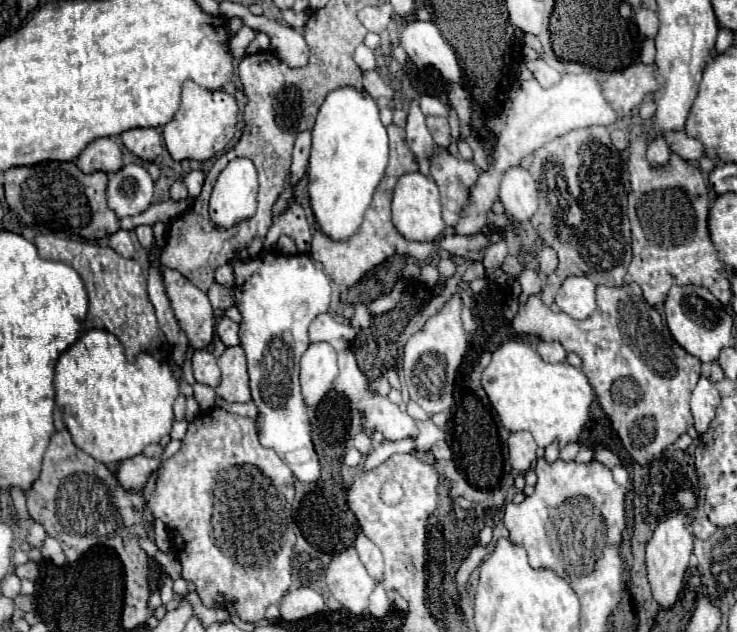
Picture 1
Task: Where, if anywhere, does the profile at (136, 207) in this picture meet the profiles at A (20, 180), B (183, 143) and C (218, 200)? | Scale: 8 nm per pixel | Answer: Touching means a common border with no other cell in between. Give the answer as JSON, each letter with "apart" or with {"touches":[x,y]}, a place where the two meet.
{"A":{"touches":[107,198]},"B":"apart","C":"apart"}

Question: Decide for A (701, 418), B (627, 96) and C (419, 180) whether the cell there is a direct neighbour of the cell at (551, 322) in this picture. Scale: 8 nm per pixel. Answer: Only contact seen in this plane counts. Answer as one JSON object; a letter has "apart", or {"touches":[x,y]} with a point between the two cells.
{"A":{"touches":[690,398]},"B":"apart","C":"apart"}

